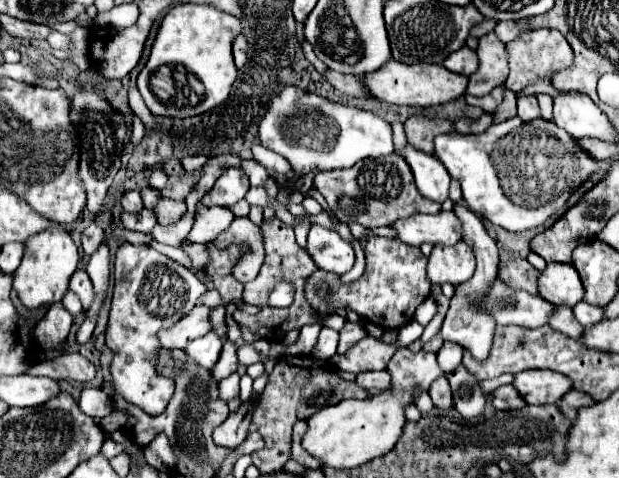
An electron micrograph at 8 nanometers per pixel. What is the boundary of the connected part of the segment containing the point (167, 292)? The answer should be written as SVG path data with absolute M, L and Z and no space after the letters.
M121 243L117 249L113 279L113 301L105 333L105 343L113 351L109 365L111 381L105 381L101 387L109 395L113 411L99 423L105 433L113 433L127 425L129 415L125 409L117 409L117 397L137 405L147 415L161 415L165 411L175 393L175 381L157 373L157 359L163 349L157 333L183 319L207 291L207 287L187 267L171 261L155 249L131 243Z

